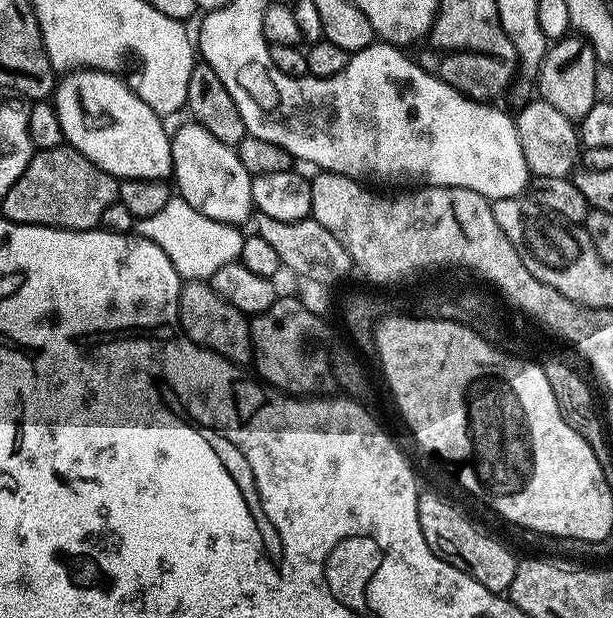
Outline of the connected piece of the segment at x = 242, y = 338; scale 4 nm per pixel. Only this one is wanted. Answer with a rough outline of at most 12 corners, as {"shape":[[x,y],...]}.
{"shape":[[207,281],[180,287],[180,327],[228,362],[251,363],[252,327]]}

